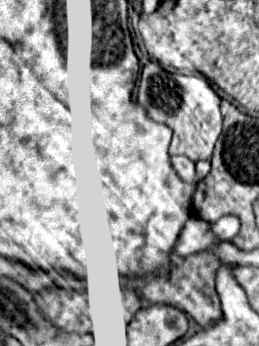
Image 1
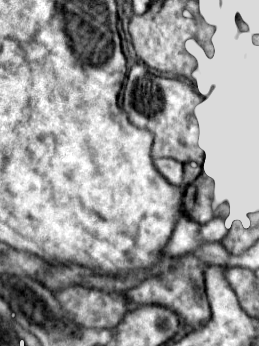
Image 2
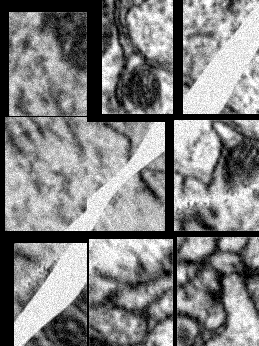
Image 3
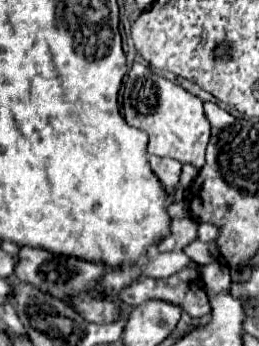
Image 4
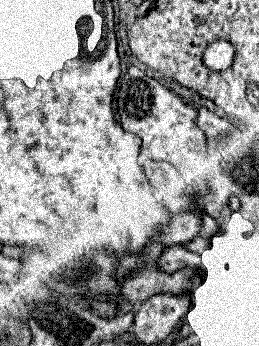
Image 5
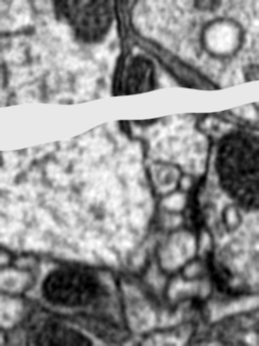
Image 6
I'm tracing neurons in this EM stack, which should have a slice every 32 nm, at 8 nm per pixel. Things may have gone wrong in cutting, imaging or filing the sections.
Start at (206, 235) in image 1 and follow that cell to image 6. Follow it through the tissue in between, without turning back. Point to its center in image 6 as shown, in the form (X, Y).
(175, 252)

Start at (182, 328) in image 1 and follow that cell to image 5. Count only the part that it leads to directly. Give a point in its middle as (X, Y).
(161, 314)

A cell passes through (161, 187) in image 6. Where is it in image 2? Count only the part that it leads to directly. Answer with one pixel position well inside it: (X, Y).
(172, 170)

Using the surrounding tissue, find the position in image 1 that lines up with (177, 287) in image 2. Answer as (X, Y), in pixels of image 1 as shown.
(186, 285)

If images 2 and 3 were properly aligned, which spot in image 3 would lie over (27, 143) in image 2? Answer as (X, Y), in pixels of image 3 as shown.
(13, 138)

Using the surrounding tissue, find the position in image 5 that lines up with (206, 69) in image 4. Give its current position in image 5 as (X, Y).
(201, 73)

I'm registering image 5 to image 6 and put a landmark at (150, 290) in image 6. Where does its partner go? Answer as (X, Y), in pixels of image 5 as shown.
(149, 258)

